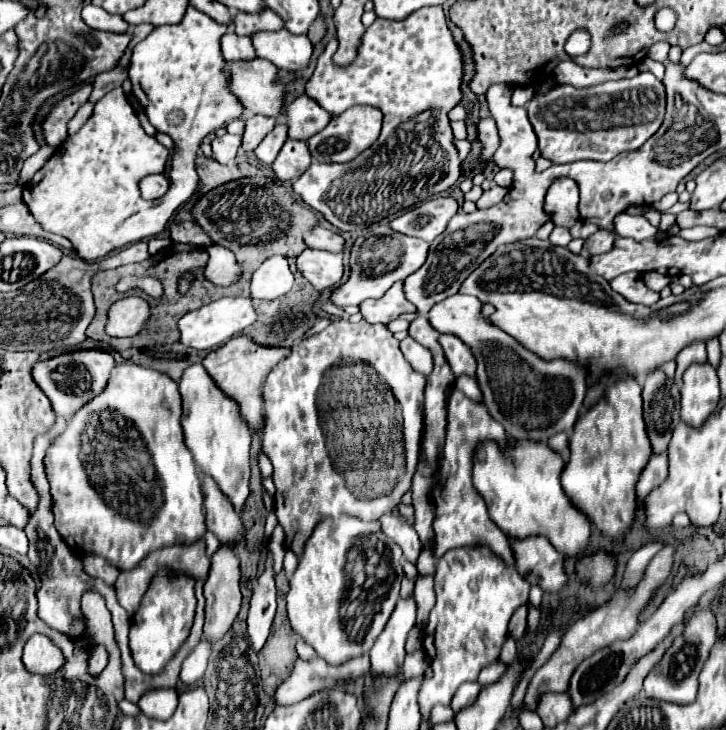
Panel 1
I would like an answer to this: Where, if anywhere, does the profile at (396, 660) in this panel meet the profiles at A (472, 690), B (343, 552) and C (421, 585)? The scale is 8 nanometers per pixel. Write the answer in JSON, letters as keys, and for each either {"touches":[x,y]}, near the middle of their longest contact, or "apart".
{"A":"apart","B":{"touches":[385,626]},"C":{"touches":[416,609]}}

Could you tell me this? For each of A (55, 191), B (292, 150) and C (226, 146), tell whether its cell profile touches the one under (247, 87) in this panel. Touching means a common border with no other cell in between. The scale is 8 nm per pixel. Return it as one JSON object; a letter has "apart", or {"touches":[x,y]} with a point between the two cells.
{"A":{"touches":[233,90]},"B":"apart","C":"apart"}

